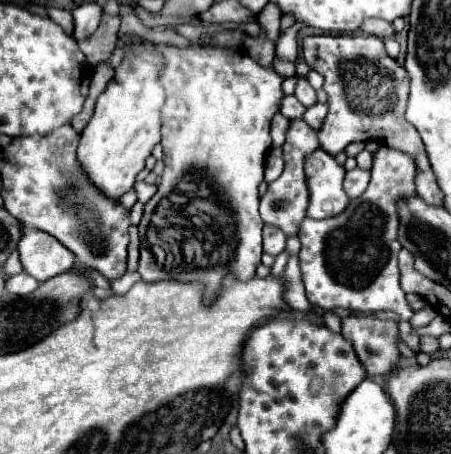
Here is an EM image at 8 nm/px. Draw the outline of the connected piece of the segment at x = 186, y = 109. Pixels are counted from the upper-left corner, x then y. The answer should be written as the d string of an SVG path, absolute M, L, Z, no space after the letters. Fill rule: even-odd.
M168 46L168 48L162 48L162 58L164 58L164 66L160 70L160 84L164 86L166 90L166 104L162 108L162 146L164 146L164 174L160 178L160 184L158 184L158 192L152 196L150 202L146 202L144 206L144 216L138 224L138 230L140 230L140 240L142 240L142 248L140 248L140 266L138 266L138 272L142 276L144 282L158 282L158 280L180 280L180 282L202 282L204 288L206 288L206 302L212 302L216 298L216 292L220 290L220 282L222 282L222 276L228 274L228 272L236 272L236 276L242 280L242 278L252 278L254 272L256 272L256 264L260 262L260 256L262 256L262 228L264 228L264 222L258 214L258 186L262 184L264 180L264 160L266 160L266 152L270 150L272 146L272 138L270 138L270 122L272 122L272 116L276 112L280 112L280 104L282 104L282 98L284 98L284 92L282 92L282 82L284 82L284 76L276 74L276 70L270 66L270 68L264 68L260 66L256 60L252 60L246 52L242 50L224 50L224 48L174 48L174 46ZM192 168L204 168L204 172L208 176L212 176L216 188L220 190L220 198L224 204L228 204L230 208L230 220L228 222L222 222L216 216L212 216L212 212L216 212L214 208L208 208L208 210L198 210L198 208L160 208L160 200L166 198L174 186L178 184L178 180L188 174Z

